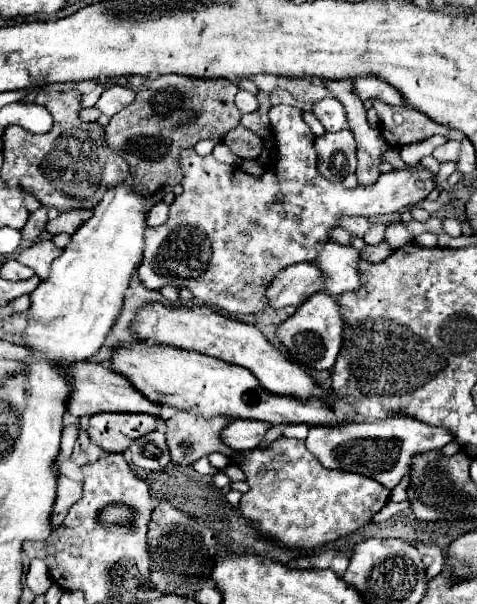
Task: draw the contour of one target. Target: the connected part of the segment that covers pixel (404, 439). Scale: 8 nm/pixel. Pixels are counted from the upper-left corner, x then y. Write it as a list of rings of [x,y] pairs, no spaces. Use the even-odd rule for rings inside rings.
[[[395,416],[395,418],[387,418],[379,422],[345,422],[333,428],[315,426],[309,430],[305,444],[307,444],[307,450],[325,468],[357,472],[381,482],[385,488],[391,490],[409,472],[409,460],[415,454],[421,454],[427,450],[439,450],[451,440],[453,436],[445,428],[427,426],[409,416]]]

